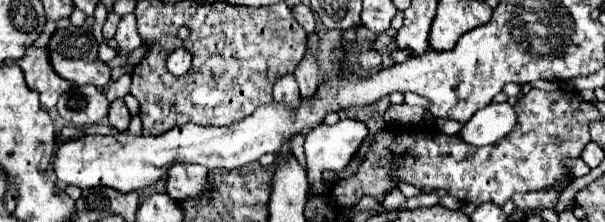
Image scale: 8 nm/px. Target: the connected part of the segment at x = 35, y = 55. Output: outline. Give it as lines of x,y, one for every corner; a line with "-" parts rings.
31,46
23,58
17,60
25,74
25,82
31,90
39,92
41,104
51,108
57,104
59,96
73,88
69,80
61,80
61,76
51,68
49,56
47,56
47,46
45,48
35,48

